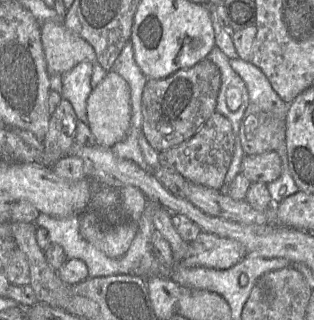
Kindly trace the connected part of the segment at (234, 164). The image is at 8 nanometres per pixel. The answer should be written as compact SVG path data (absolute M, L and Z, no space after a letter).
M215 46L212 49L207 59L216 64L221 72L221 87L216 112L230 121L234 136L234 155L224 180L224 187L227 187L240 173L245 156L239 133L242 117L249 104L249 97L243 80L230 66L230 59L218 47Z

